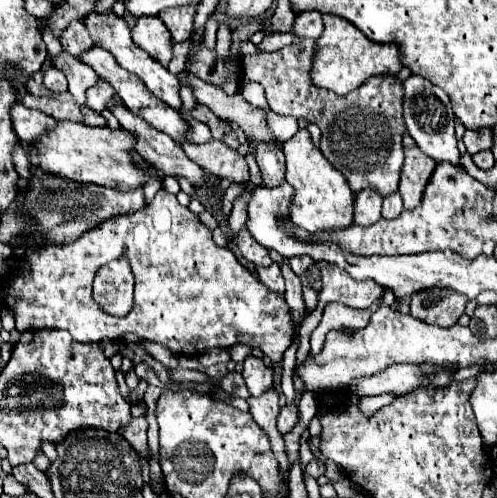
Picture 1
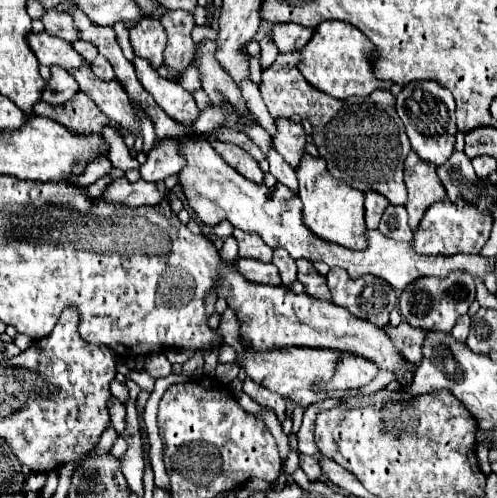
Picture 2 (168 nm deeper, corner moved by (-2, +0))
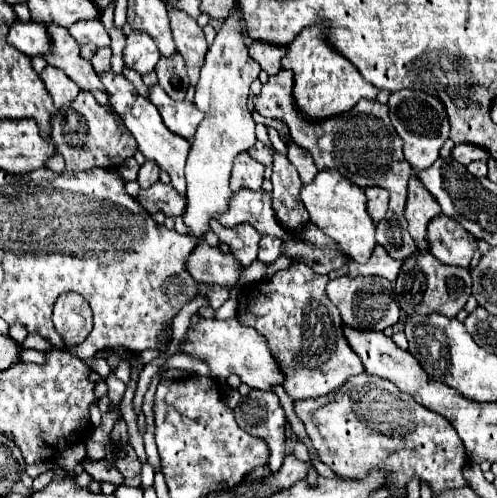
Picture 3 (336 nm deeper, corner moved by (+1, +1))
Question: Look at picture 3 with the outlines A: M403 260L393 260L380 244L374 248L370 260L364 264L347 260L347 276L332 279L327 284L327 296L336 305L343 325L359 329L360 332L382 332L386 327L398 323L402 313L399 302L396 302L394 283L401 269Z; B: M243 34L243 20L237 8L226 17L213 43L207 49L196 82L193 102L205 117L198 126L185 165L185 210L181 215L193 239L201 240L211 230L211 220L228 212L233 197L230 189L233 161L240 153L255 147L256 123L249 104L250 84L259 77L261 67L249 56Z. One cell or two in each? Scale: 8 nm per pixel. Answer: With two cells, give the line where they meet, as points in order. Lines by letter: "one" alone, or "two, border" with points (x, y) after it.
A: two, border (347, 276), (379, 275), (393, 283)
B: one

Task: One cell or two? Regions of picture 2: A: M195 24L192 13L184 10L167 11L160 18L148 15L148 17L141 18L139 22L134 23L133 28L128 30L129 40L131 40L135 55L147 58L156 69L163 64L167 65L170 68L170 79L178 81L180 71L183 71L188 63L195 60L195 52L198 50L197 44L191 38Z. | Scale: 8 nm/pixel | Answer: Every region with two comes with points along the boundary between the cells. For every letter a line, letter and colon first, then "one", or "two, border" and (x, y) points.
A: two, border (160, 18), (159, 21), (167, 36), (163, 51), (164, 63)

